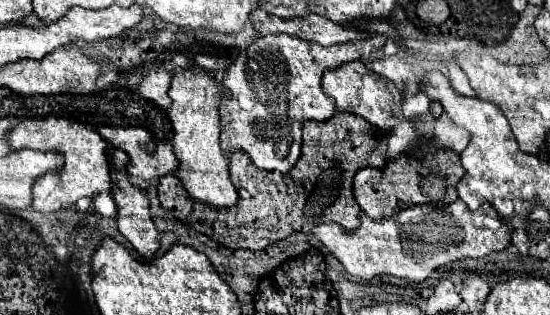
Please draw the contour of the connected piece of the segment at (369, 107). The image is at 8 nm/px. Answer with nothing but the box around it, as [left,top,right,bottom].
[321,61,403,129]

